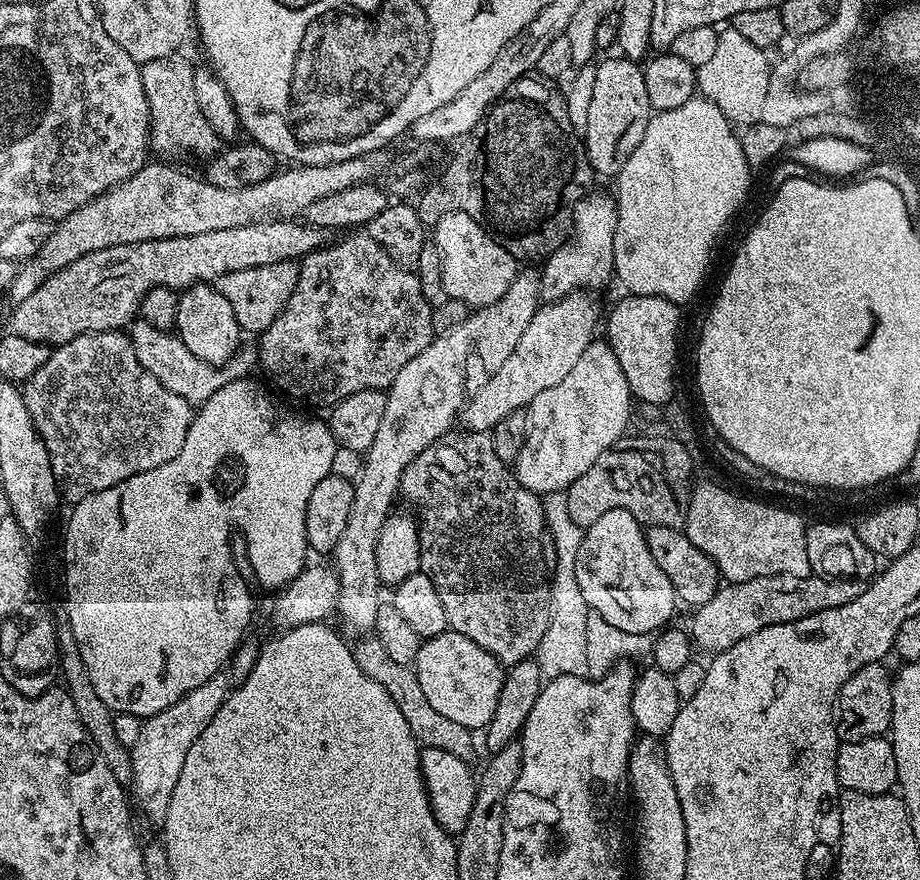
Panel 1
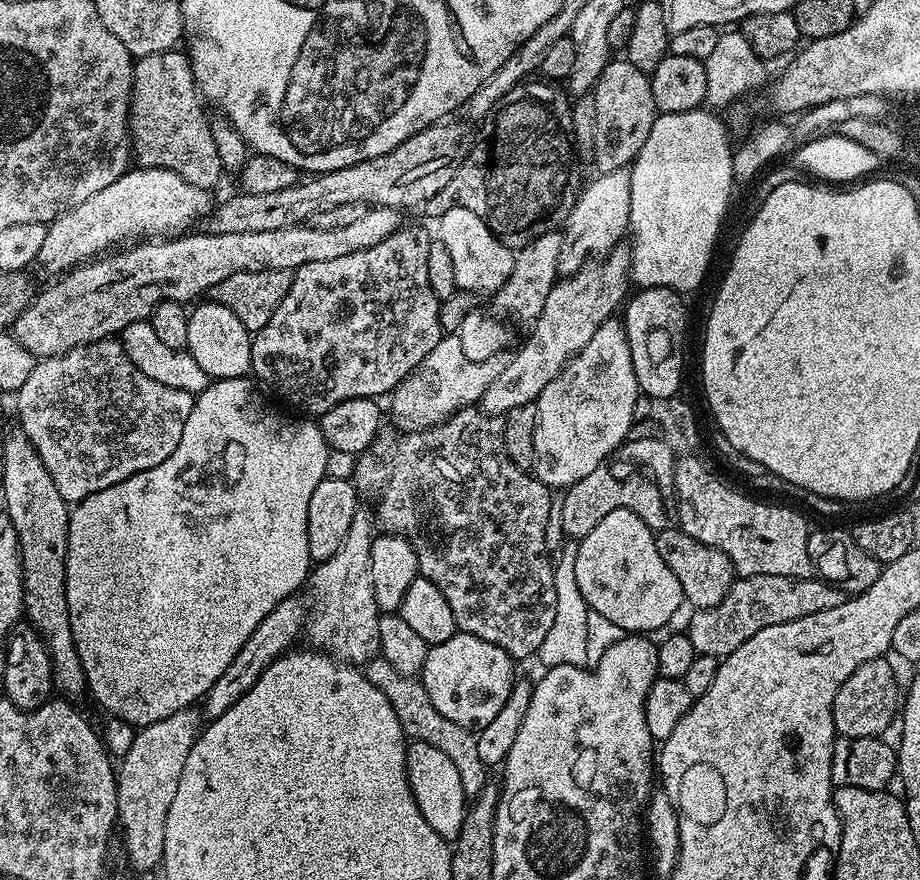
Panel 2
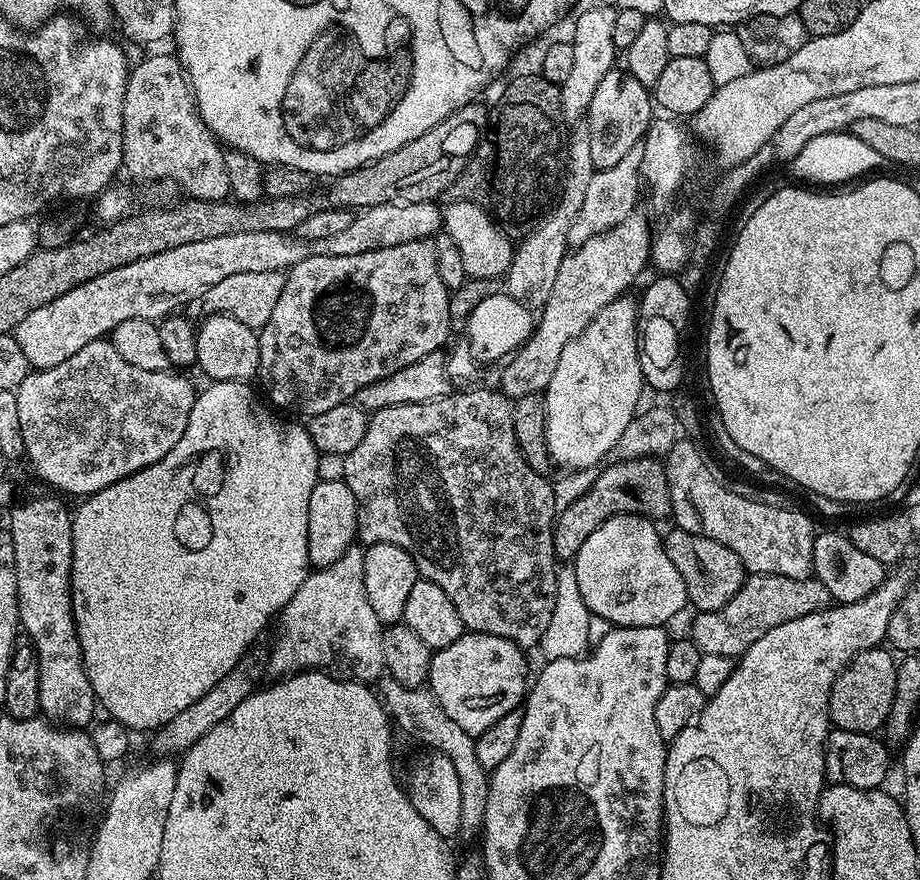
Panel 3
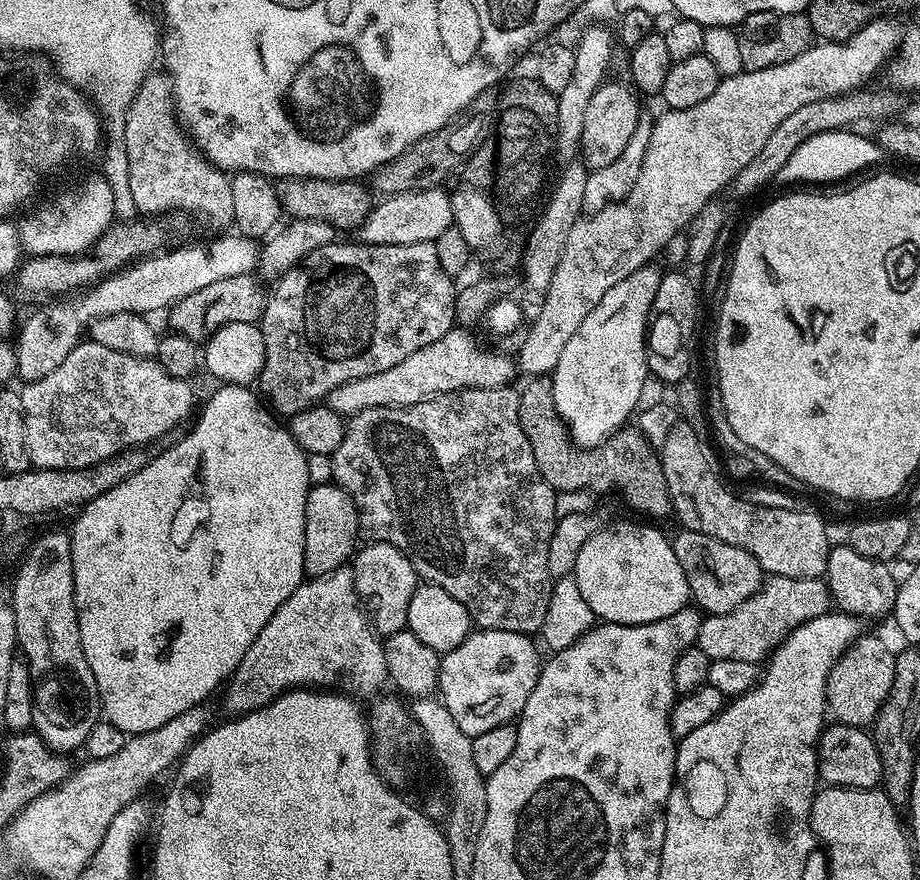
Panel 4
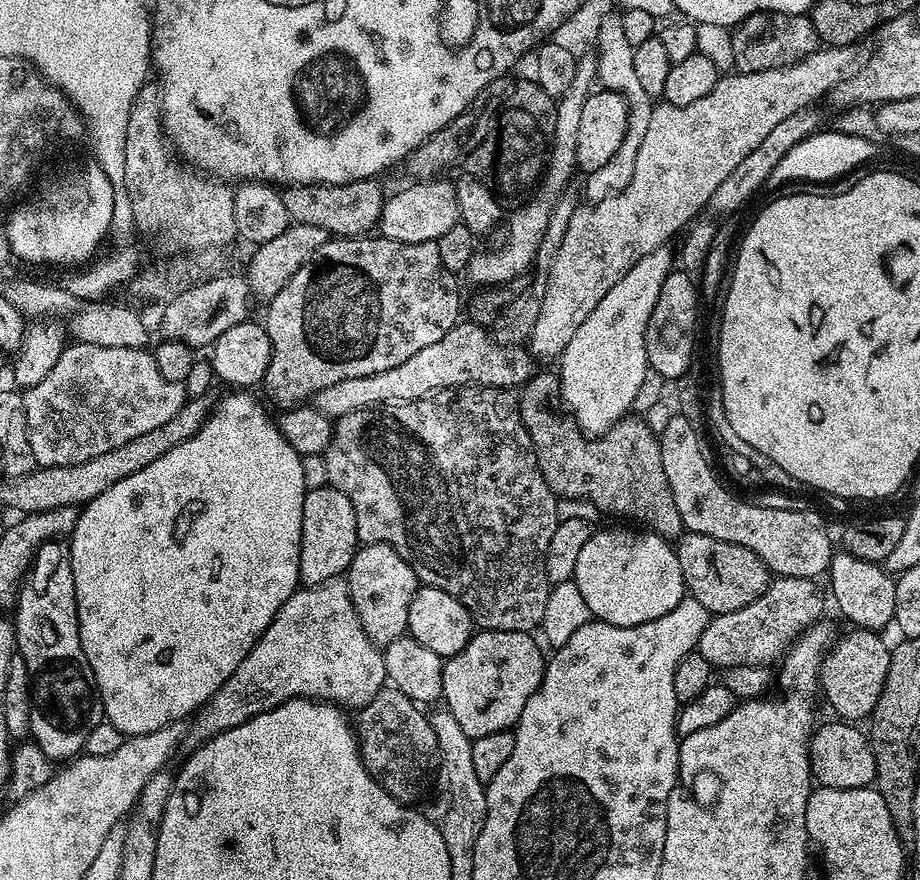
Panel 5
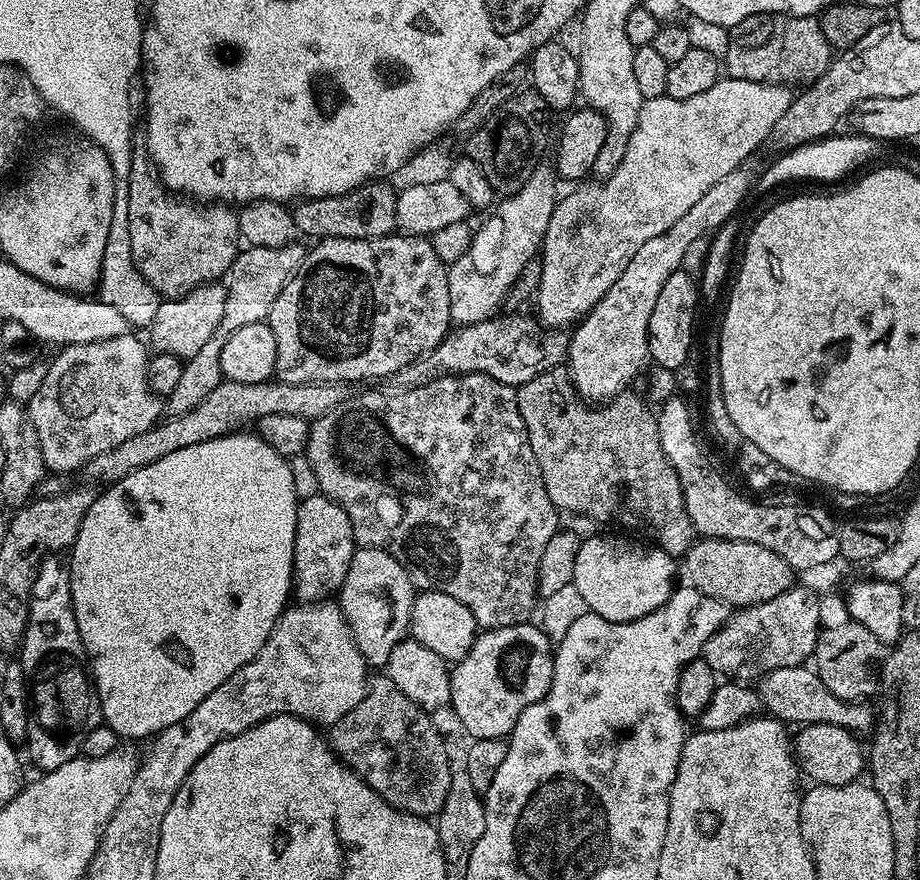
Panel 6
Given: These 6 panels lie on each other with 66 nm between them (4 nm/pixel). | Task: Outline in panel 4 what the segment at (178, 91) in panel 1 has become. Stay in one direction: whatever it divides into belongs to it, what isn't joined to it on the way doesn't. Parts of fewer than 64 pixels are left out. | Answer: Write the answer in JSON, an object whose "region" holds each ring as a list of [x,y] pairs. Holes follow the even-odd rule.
{"region":[[[150,74],[138,86],[128,109],[124,123],[126,162],[130,170],[130,194],[134,194],[134,206],[140,214],[159,214],[183,210],[189,214],[205,212],[216,220],[231,221],[234,201],[230,194],[230,176],[218,168],[196,147],[190,139],[177,111],[171,79],[167,75]]]}

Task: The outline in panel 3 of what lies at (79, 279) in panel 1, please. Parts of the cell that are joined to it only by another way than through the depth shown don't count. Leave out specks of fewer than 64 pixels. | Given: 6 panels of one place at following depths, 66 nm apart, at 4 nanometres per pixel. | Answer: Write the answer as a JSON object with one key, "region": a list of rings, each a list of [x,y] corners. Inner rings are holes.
{"region":[[[423,200],[413,204],[375,204],[373,208],[357,211],[352,217],[350,226],[334,238],[313,240],[310,252],[313,256],[345,256],[346,254],[366,254],[386,246],[398,246],[402,242],[414,242],[435,237],[442,228],[442,208],[439,203]],[[283,232],[222,234],[222,238],[206,242],[186,242],[186,246],[174,246],[174,250],[118,266],[118,270],[98,274],[98,278],[66,290],[66,294],[26,314],[14,335],[33,369],[53,368],[58,362],[66,362],[70,354],[78,354],[82,346],[107,337],[122,322],[156,322],[175,313],[179,304],[195,301],[214,282],[222,282],[230,274],[284,272],[304,260],[304,248],[305,241]]]}

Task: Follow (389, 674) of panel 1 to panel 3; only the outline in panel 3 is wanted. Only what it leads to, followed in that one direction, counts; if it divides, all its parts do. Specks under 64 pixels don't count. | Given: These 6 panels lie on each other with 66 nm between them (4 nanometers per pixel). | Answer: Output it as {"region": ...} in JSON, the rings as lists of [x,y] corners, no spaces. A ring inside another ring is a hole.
{"region":[[[383,675],[378,681],[378,695],[388,710],[388,715],[397,725],[400,724],[416,740],[421,740],[425,749],[441,752],[450,758],[455,773],[458,774],[459,793],[462,796],[461,826],[459,835],[472,836],[481,831],[486,818],[486,802],[490,798],[490,786],[488,785],[490,774],[478,763],[478,754],[474,754],[476,745],[474,737],[466,734],[458,722],[453,722],[450,714],[442,710],[439,702],[432,697],[427,687],[411,688],[402,686],[390,675]]]}

